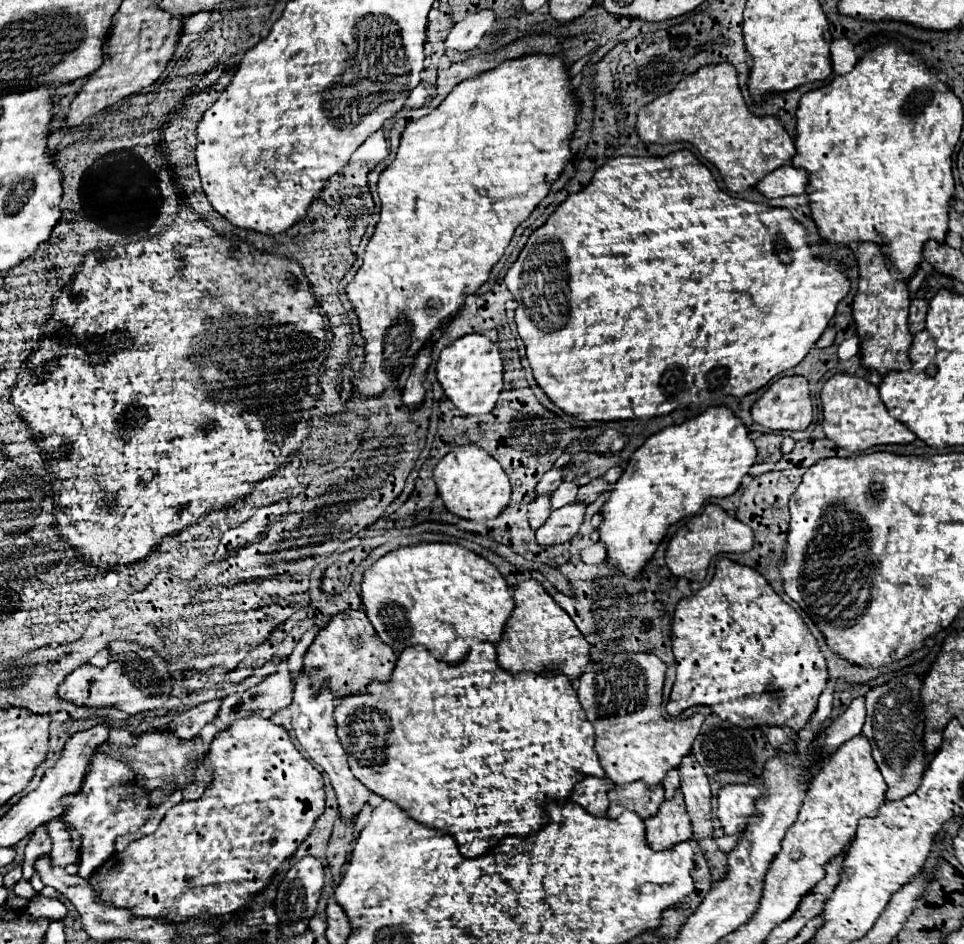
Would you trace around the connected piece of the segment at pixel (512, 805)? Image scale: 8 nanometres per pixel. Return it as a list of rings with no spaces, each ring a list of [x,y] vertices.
[[[489,641],[473,643],[467,657],[459,665],[437,661],[425,647],[407,647],[397,655],[397,663],[393,667],[393,673],[389,681],[371,681],[365,687],[365,693],[353,693],[341,697],[341,703],[335,707],[335,723],[337,723],[337,737],[347,753],[347,763],[351,773],[373,793],[381,795],[387,801],[393,801],[399,805],[407,815],[411,815],[415,821],[435,827],[443,833],[449,833],[457,839],[459,851],[465,857],[479,857],[487,849],[495,847],[501,837],[507,835],[529,835],[537,831],[537,827],[543,827],[547,823],[543,815],[543,805],[549,799],[563,801],[571,795],[575,783],[583,779],[585,775],[605,777],[603,769],[599,767],[599,759],[593,751],[595,743],[595,731],[591,721],[585,717],[585,711],[575,695],[575,689],[571,687],[571,681],[565,675],[559,675],[559,671],[547,669],[541,673],[535,671],[521,671],[521,673],[507,673],[497,665],[495,645]]]

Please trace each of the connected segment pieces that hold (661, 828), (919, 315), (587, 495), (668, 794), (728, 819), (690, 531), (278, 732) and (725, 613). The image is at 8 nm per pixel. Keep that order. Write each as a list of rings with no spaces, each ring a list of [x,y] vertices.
[[[677,791],[671,801],[663,801],[659,805],[659,811],[645,819],[645,827],[647,843],[655,851],[681,843],[683,839],[691,839],[693,827],[683,803],[683,795],[679,795]]]
[[[911,299],[911,307],[909,307],[909,331],[915,335],[919,331],[923,331],[923,319],[927,313],[927,301],[923,299]]]
[[[597,477],[597,479],[591,479],[591,483],[579,487],[579,501],[585,501],[585,503],[591,503],[595,501],[603,491],[611,491],[611,483],[607,483],[603,477]]]
[[[671,769],[671,771],[667,771],[667,775],[665,775],[665,779],[663,779],[665,799],[671,799],[677,787],[679,787],[679,773],[677,773],[677,769]]]
[[[731,783],[719,789],[717,793],[717,819],[725,835],[739,835],[743,831],[743,819],[751,813],[751,803],[755,795],[761,795],[759,787]]]
[[[707,503],[703,513],[691,517],[671,539],[665,551],[665,563],[675,577],[685,577],[689,581],[703,581],[711,557],[717,553],[745,553],[753,547],[753,531],[739,519],[731,517],[715,503]]]
[[[261,713],[239,717],[231,727],[217,733],[205,759],[213,765],[213,781],[203,797],[171,807],[153,835],[131,841],[125,851],[111,855],[95,871],[91,885],[103,901],[127,907],[139,917],[167,917],[173,921],[235,913],[251,895],[269,885],[277,867],[297,851],[325,809],[321,773],[297,751],[289,733]]]
[[[719,559],[715,575],[695,595],[677,603],[673,615],[673,655],[677,677],[665,705],[669,715],[687,707],[709,705],[721,719],[741,727],[785,725],[801,731],[817,707],[817,697],[827,681],[827,665],[805,621],[771,587],[771,583],[753,567]]]

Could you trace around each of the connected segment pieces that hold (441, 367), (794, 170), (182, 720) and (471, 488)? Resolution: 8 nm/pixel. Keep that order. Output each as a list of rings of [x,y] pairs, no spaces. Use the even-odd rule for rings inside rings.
[[[477,333],[455,339],[441,351],[441,357],[437,361],[437,381],[463,415],[489,413],[495,407],[495,401],[503,389],[503,367],[499,349],[489,337]]]
[[[787,163],[769,173],[765,179],[761,179],[757,183],[757,189],[765,197],[785,197],[785,195],[805,193],[807,183],[809,183],[809,173],[805,169]]]
[[[211,699],[211,701],[199,703],[195,707],[183,711],[181,715],[177,715],[167,725],[167,729],[175,731],[175,735],[181,737],[181,739],[191,739],[191,737],[199,735],[199,731],[203,729],[205,723],[209,723],[209,721],[213,721],[217,717],[219,705],[221,705],[221,699]]]
[[[459,445],[453,447],[433,469],[433,479],[443,499],[445,507],[457,517],[465,519],[493,519],[497,517],[509,503],[511,485],[503,471],[503,467],[481,447],[477,445]]]

